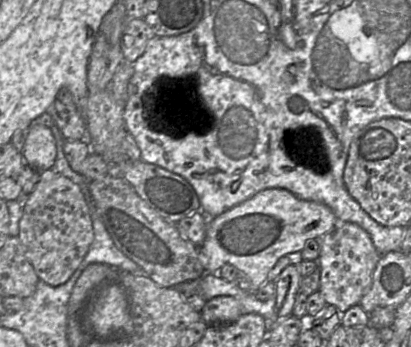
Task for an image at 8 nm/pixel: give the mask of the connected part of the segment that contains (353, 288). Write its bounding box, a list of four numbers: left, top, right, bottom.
[317,222,381,313]

